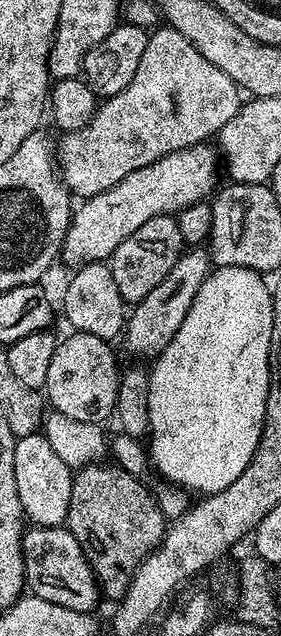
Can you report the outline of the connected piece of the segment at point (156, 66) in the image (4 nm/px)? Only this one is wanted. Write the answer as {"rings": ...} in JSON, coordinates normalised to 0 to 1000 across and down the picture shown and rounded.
{"rings":[[[605,42],[548,44],[466,131],[406,153],[370,154],[292,203],[228,211],[221,222],[199,223],[196,252],[217,281],[249,305],[278,303],[278,311],[352,307],[466,269],[495,269],[495,263],[523,263],[580,244],[769,217],[861,164],[851,135],[730,93],[655,55]]]}

